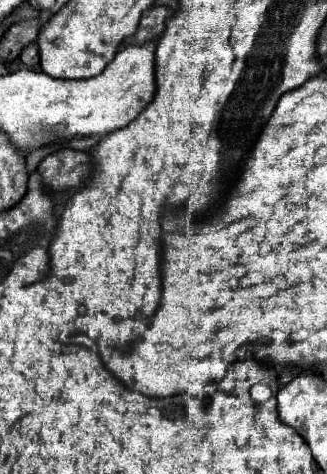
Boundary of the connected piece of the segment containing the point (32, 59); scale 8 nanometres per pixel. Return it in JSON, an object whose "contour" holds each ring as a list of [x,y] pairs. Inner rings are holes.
{"contour":[[[30,43],[30,45],[26,45],[26,47],[22,49],[22,53],[20,53],[20,61],[22,61],[24,65],[28,65],[28,67],[36,67],[36,65],[38,65],[40,55],[38,55],[38,47],[36,47],[36,43]]]}

